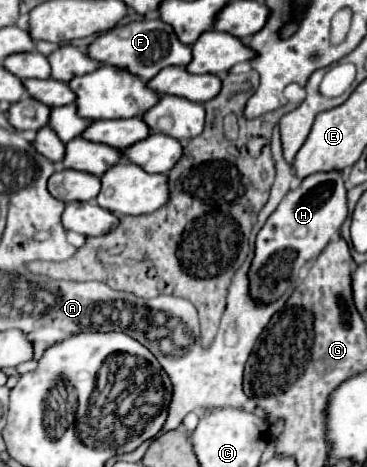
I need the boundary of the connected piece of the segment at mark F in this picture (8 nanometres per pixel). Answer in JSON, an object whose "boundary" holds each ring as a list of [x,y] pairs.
{"boundary":[[[149,20],[149,22],[129,22],[125,26],[115,26],[103,34],[99,34],[87,50],[89,58],[99,64],[115,66],[117,70],[127,70],[143,82],[151,80],[159,70],[167,66],[187,66],[191,62],[191,48],[181,44],[175,38],[175,32],[171,26],[167,26],[161,20]]]}

